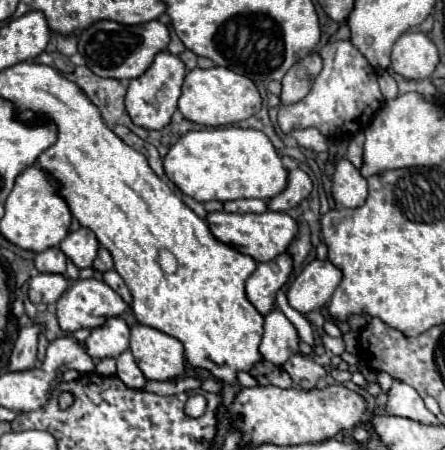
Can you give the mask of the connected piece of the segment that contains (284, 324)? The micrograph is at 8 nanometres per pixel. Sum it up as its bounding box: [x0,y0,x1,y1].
[258,310,298,366]

